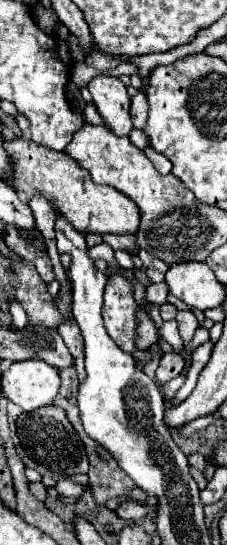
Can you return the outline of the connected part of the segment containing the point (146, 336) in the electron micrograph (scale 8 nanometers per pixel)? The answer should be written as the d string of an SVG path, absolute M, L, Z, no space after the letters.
M142 308L136 309L136 317L140 324L138 324L138 346L142 350L146 350L150 344L154 344L158 340L158 331L157 328L152 322L149 316L146 316L146 312Z

